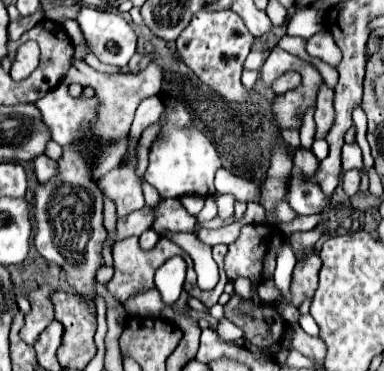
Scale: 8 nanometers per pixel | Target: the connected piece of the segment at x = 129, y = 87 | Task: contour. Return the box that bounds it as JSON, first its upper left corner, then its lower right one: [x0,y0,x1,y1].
[64,61,162,141]

